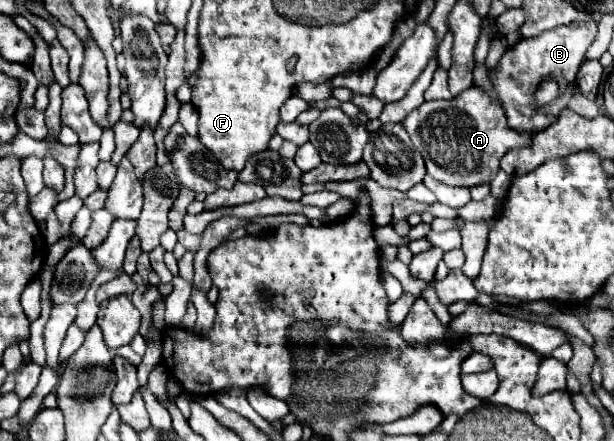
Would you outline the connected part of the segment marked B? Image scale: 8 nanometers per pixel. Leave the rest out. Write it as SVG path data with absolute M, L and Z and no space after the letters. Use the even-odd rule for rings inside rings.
M579 22L579 24L569 24L569 26L555 28L555 30L547 30L545 34L539 34L535 38L523 38L519 44L515 44L515 48L507 48L507 52L503 54L503 58L499 60L499 64L495 66L495 70L489 76L497 88L501 104L505 108L507 124L515 132L533 132L535 134L559 118L561 110L567 108L567 102L571 100L571 96L575 92L575 86L573 86L575 76L579 72L581 62L585 60L587 48L595 40L595 34L597 34L595 22L591 22L591 24ZM541 76L553 76L553 80L569 80L569 86L563 88L561 96L553 104L549 104L549 108L545 108L545 112L535 112L531 94L533 94L533 88L537 88L537 80L541 80Z

